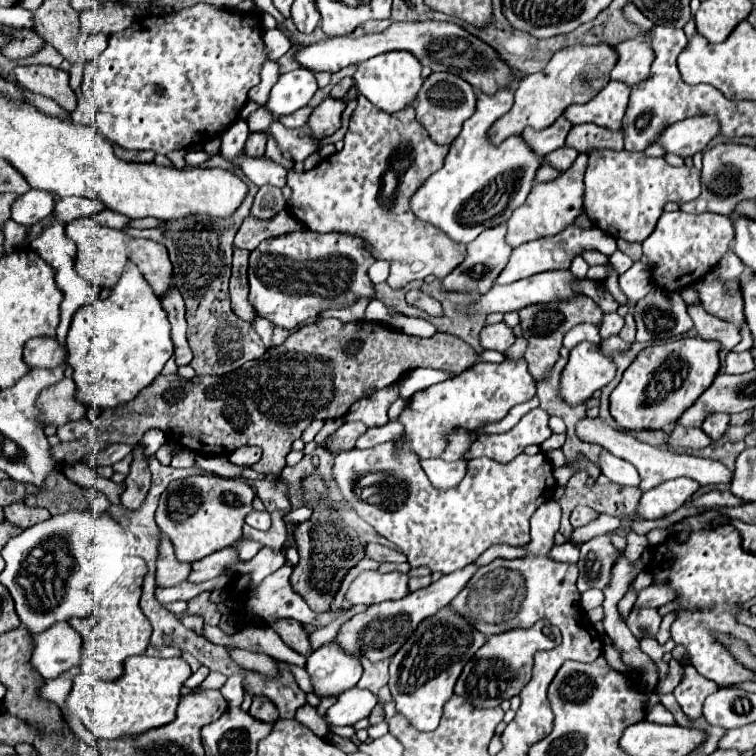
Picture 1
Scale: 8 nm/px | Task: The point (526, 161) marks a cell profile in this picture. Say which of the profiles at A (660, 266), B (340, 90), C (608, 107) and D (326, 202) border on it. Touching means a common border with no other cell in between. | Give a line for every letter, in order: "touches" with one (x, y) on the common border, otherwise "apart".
A: apart
B: apart
C: apart
D: touches (425, 220)

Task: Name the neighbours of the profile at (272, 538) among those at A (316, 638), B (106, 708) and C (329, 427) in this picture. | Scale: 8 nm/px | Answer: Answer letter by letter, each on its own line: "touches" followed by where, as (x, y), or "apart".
A: apart
B: apart
C: apart

